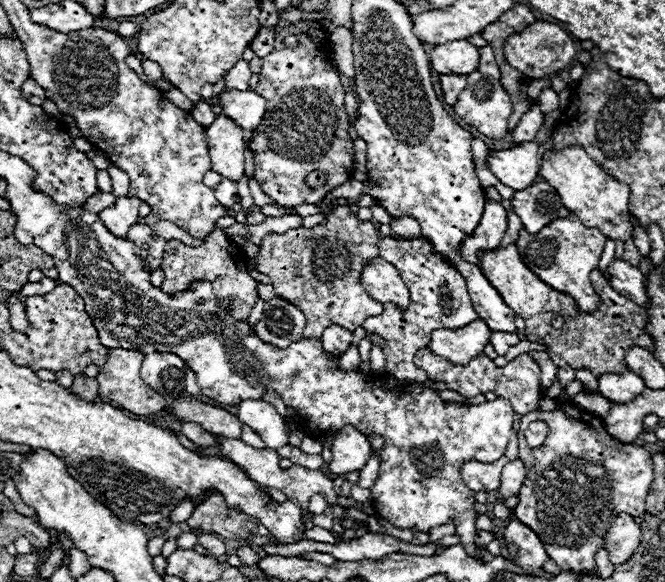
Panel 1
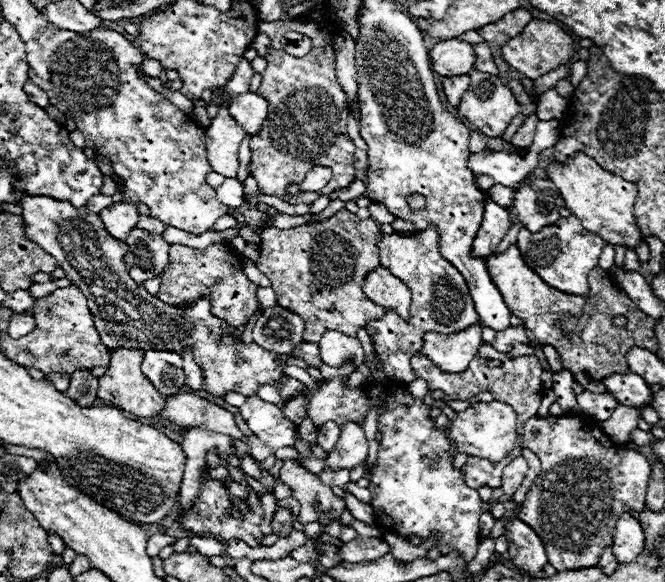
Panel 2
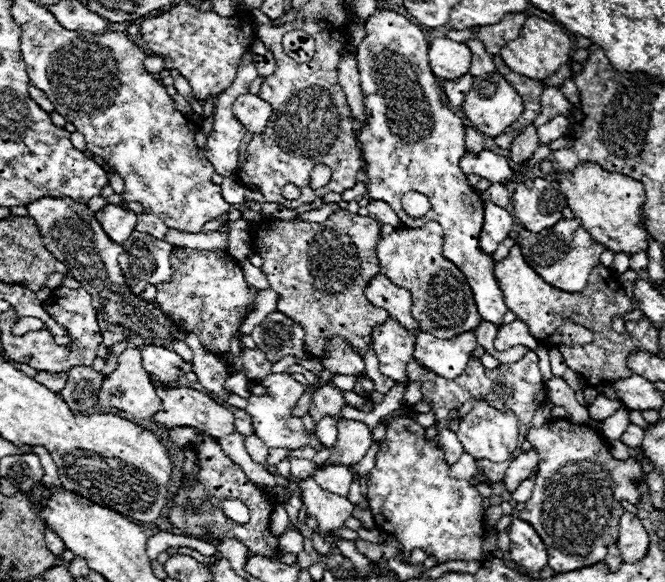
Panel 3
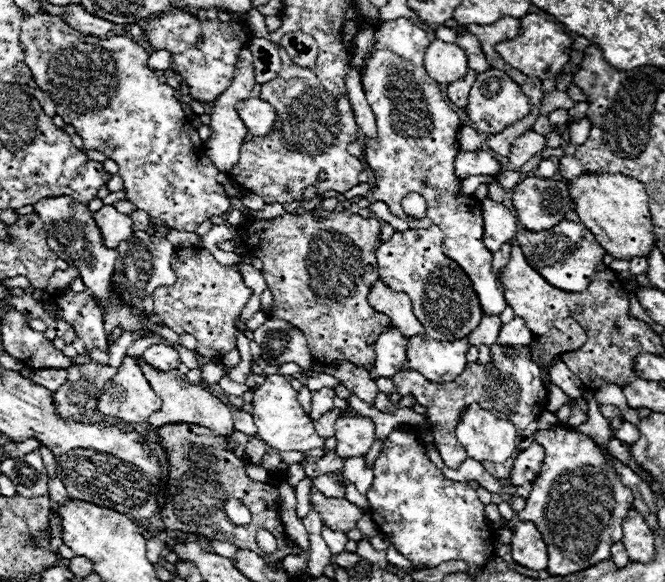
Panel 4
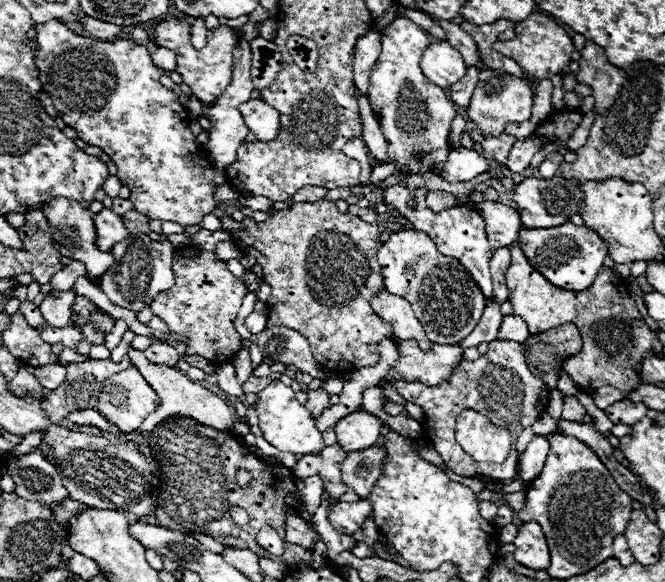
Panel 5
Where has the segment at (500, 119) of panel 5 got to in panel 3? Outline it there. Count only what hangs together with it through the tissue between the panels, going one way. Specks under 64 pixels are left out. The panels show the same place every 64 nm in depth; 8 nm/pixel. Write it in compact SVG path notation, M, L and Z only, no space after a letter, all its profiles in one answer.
M494 72L494 74L474 76L474 84L466 96L462 112L478 132L486 136L498 136L524 112L524 102L522 102L522 96L514 90L514 86L508 84L502 74Z

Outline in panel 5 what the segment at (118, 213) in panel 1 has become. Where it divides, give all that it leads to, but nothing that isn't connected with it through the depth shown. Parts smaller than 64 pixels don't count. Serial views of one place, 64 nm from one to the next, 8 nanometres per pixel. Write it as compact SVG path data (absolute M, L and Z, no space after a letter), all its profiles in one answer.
M104 208L100 214L94 214L94 226L96 226L96 246L102 252L110 252L116 242L128 238L128 230L122 218L108 208Z

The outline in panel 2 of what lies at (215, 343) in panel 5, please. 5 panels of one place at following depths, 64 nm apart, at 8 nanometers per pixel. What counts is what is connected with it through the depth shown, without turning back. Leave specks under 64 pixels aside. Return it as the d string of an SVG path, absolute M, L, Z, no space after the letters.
M172 244L170 246L170 262L166 266L166 274L160 282L158 298L170 306L190 306L200 298L210 300L210 312L224 320L228 328L238 328L248 322L248 318L256 312L258 300L256 300L258 286L252 284L244 270L242 262L228 244L214 244L206 250L194 250L188 246Z

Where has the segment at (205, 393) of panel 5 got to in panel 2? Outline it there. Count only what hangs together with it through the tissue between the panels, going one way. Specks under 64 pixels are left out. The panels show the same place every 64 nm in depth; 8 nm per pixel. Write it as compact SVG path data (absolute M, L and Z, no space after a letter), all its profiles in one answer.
M180 392L166 398L166 406L160 412L160 416L182 428L194 426L202 430L206 428L216 434L226 434L232 438L242 438L242 432L236 426L234 414L192 392Z

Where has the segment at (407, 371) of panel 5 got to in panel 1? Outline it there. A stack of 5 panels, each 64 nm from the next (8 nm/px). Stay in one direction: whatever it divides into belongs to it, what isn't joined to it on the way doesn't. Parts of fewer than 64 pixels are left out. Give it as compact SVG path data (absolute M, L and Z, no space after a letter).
M478 318L478 322L470 322L470 326L458 330L432 332L428 348L436 356L456 366L466 366L474 356L482 352L488 340L490 340L490 328L486 326L486 322Z

